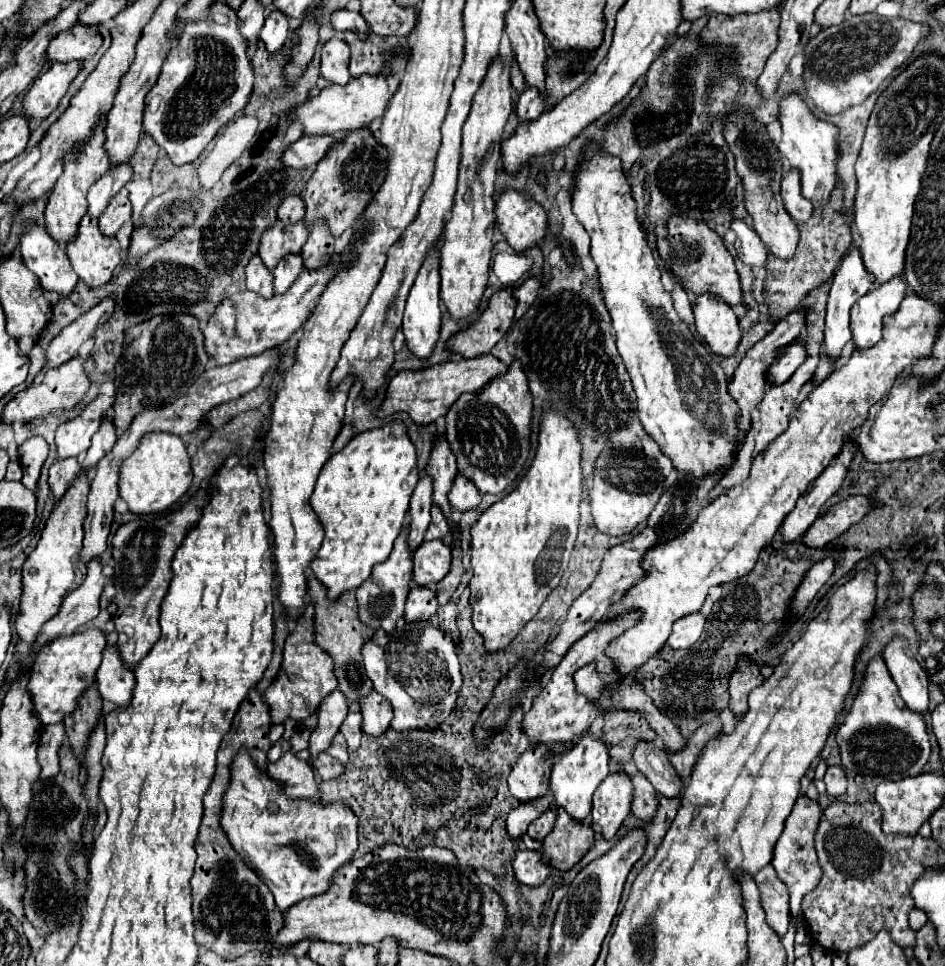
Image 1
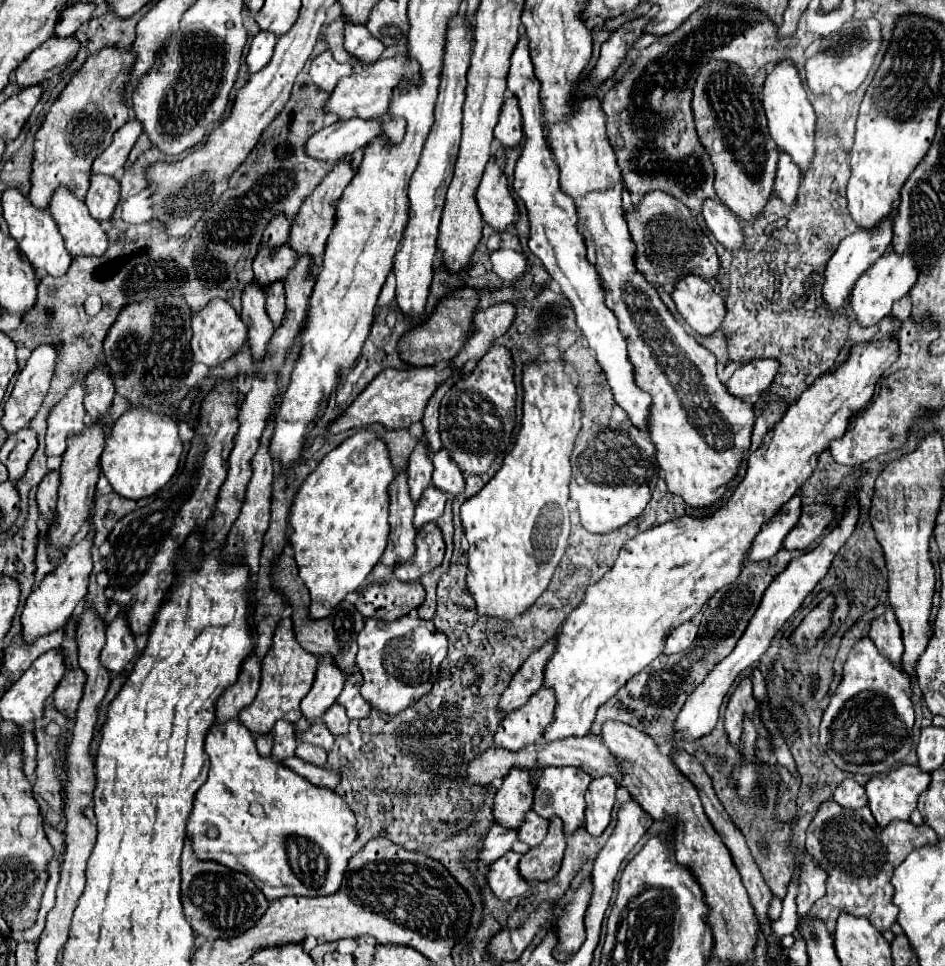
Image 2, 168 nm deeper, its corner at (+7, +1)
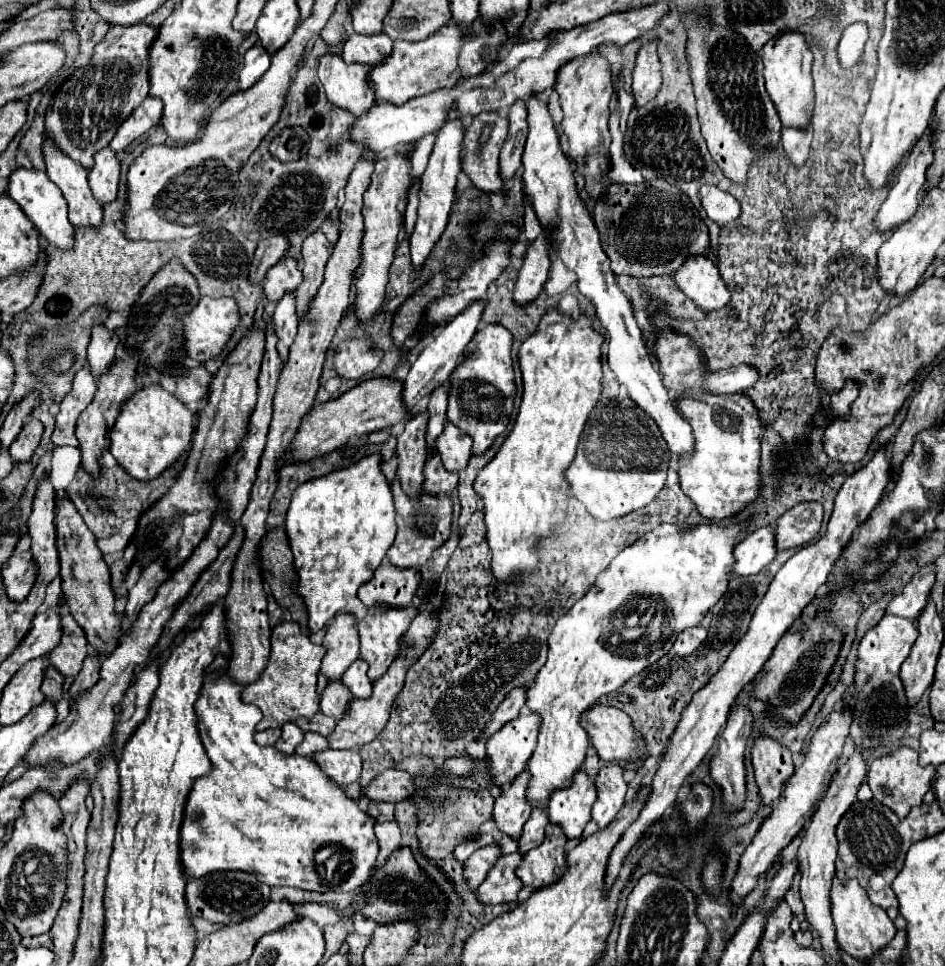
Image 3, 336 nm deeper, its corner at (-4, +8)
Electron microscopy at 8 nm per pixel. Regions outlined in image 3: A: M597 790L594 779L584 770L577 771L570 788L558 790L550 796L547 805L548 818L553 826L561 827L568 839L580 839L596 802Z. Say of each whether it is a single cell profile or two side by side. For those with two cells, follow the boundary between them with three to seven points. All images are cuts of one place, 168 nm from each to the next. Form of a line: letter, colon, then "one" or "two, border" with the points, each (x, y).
A: one

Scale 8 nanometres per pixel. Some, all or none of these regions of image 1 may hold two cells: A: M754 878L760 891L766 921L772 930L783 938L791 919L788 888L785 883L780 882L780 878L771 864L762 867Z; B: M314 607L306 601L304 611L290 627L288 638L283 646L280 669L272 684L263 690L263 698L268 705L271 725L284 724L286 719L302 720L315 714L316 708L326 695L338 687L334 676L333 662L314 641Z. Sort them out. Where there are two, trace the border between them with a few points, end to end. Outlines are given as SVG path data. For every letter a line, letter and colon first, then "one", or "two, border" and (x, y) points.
A: one
B: one

